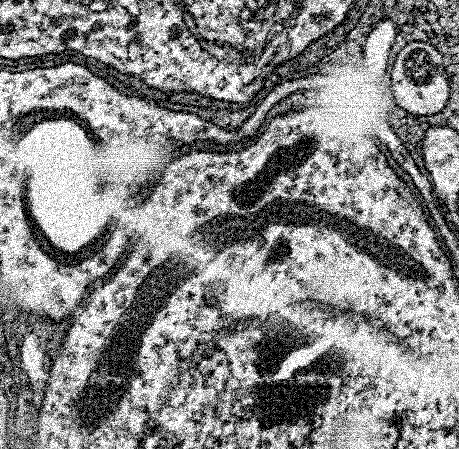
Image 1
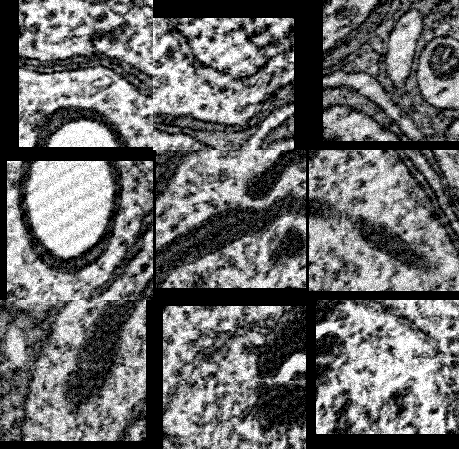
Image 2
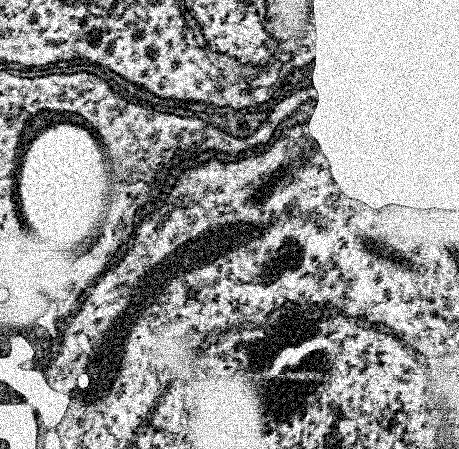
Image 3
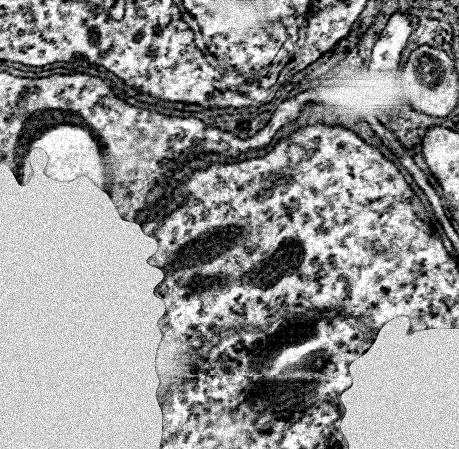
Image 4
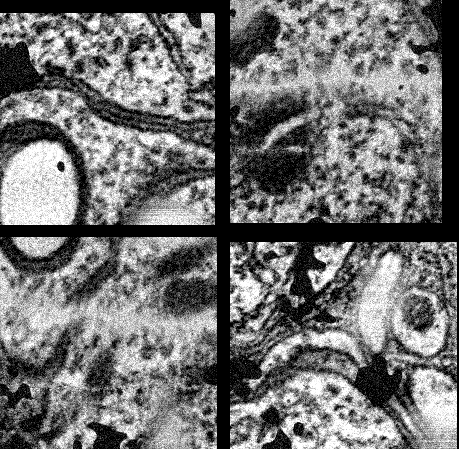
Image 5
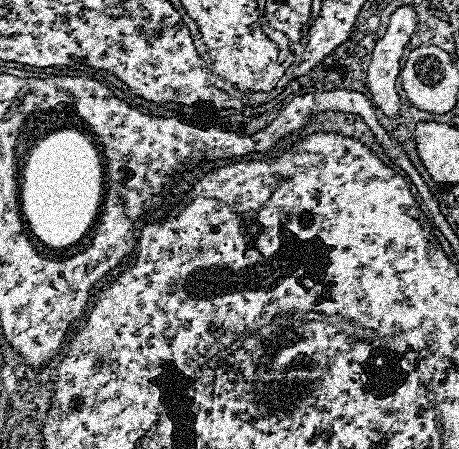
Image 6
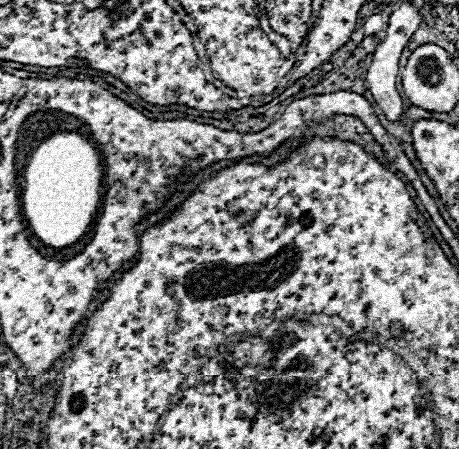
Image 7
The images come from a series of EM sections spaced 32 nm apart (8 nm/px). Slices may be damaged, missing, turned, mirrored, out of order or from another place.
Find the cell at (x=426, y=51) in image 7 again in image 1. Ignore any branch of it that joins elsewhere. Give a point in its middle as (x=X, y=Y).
(x=418, y=80)

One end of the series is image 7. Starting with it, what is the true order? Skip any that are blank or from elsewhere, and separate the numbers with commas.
7, 6, 5, 4, 3, 2, 1

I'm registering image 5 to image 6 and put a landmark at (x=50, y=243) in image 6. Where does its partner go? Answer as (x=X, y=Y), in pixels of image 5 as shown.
(x=28, y=255)

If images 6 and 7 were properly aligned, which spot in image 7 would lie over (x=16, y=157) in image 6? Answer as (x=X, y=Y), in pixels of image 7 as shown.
(x=16, y=157)

